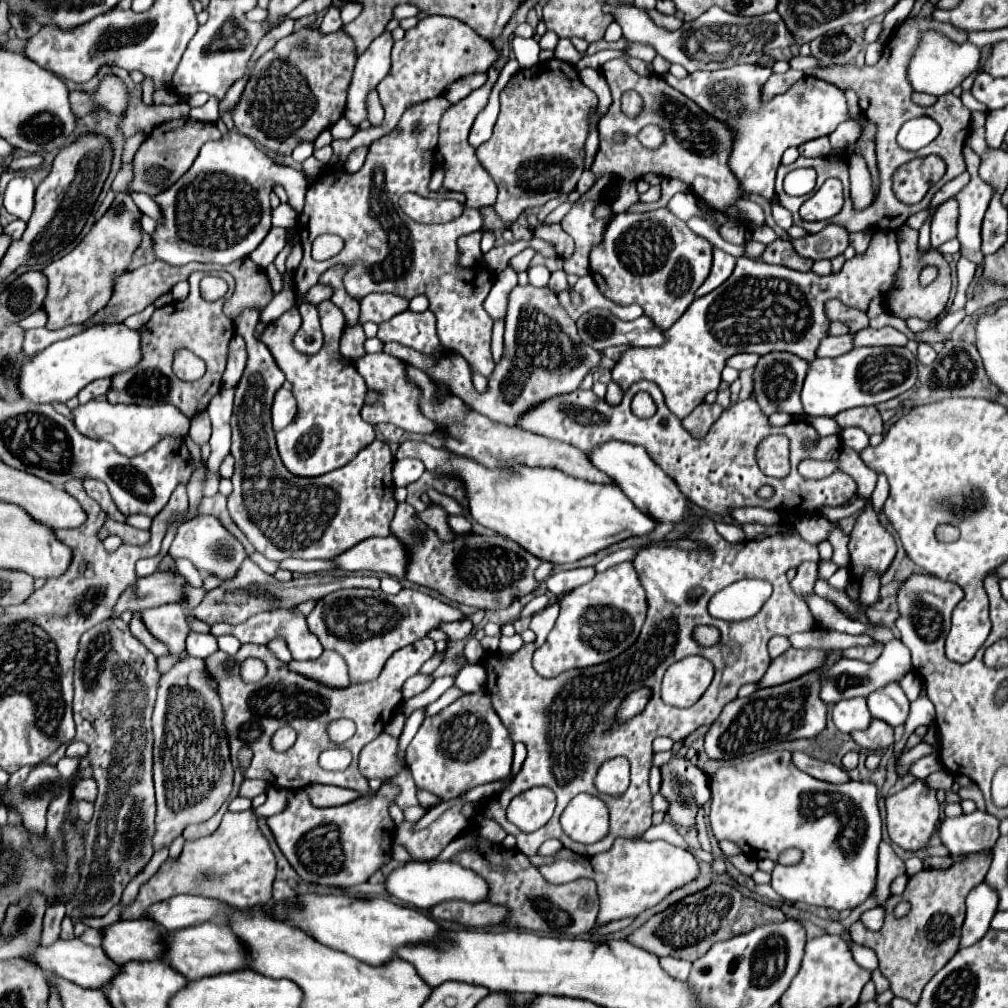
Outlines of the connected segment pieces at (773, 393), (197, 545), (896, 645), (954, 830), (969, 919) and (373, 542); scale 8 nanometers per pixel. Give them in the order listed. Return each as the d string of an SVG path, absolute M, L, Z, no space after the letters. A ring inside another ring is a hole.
M772 351L770 355L760 357L754 367L754 383L752 383L752 391L756 395L756 403L760 405L760 409L764 409L766 415L772 415L776 411L790 411L792 415L804 415L800 403L800 389L806 371L808 371L808 363L798 355Z
M196 517L196 519L190 519L186 523L182 523L176 531L176 537L172 541L172 547L170 547L170 555L172 557L184 557L184 559L190 559L198 571L202 573L214 573L218 575L222 581L230 579L240 563L244 561L246 553L244 553L244 547L240 545L240 541L228 533L220 521L216 517Z
M892 639L892 641L884 643L882 655L874 663L840 659L840 663L832 663L832 667L828 667L824 673L820 673L820 699L824 699L824 703L832 705L840 699L864 697L864 695L884 687L890 681L900 681L910 671L912 671L912 661L910 661L908 647L904 647L900 639Z
M976 809L958 817L944 817L938 825L938 837L950 855L976 853L992 849L998 839L1000 821L988 811Z
M982 881L966 897L966 921L962 927L960 947L974 945L990 929L990 921L996 911L998 911L998 893L994 887Z
M370 537L360 541L356 547L344 551L334 559L336 569L342 571L372 571L386 573L402 579L406 573L408 555L404 545L396 537Z

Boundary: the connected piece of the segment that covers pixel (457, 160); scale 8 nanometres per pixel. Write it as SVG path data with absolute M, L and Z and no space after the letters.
M492 67L488 69L488 81L486 85L482 85L480 89L472 91L466 99L462 99L460 103L452 105L440 119L440 139L438 139L438 151L442 153L444 157L444 181L442 181L442 189L448 189L448 191L458 191L458 193L464 193L466 195L466 201L468 201L468 207L472 209L482 209L482 207L490 207L496 203L496 183L494 179L488 175L488 171L480 165L480 161L476 159L476 149L468 143L468 133L470 133L470 127L476 119L476 115L484 109L486 101L488 101L488 95L494 87L494 83L498 81L498 69Z

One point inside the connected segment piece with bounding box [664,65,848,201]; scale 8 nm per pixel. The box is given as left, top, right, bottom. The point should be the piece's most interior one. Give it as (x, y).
(811, 108)

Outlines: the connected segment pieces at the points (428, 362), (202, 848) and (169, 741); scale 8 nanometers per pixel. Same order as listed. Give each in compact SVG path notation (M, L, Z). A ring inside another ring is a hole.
M516 285L508 295L504 321L504 355L488 377L488 389L484 393L472 389L470 375L466 375L466 361L458 355L444 357L442 361L434 363L430 357L422 357L414 349L398 343L386 343L384 353L428 371L438 381L442 379L442 383L448 383L450 391L470 409L476 409L488 419L504 425L516 425L516 419L522 413L550 397L576 391L586 373L592 371L600 361L600 353L594 347L580 345L576 323L568 317L564 307L560 307L558 297L552 291L546 291L546 287L536 289L532 285Z
M250 809L242 813L228 811L212 835L186 841L180 857L166 859L150 881L140 887L138 897L120 911L120 917L140 919L152 903L166 901L174 895L202 895L236 909L248 909L272 897L274 877L276 859L266 837L258 829L258 817Z
M182 655L176 665L160 677L158 683L158 699L152 715L152 733L154 733L154 787L156 787L156 835L154 849L162 849L170 845L188 823L202 823L210 819L226 797L232 791L232 765L230 765L230 749L222 721L222 705L216 693L216 683L208 677L204 669L204 661L198 657Z

